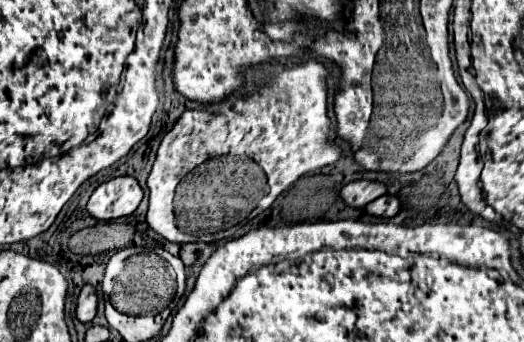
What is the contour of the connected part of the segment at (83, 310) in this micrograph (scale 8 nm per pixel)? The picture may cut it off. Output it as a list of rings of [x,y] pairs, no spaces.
[[[86,284],[80,294],[78,294],[78,302],[76,302],[76,318],[84,324],[88,324],[94,316],[96,316],[96,306],[98,306],[98,296],[94,292],[94,288],[90,284]]]

